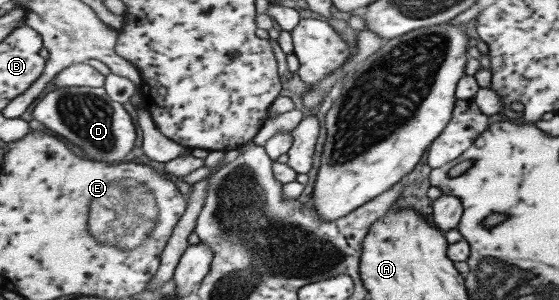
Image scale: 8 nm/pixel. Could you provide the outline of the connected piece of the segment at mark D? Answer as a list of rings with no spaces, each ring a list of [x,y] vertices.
[[[58,87],[37,101],[32,116],[56,137],[79,147],[89,161],[119,165],[135,141],[135,127],[121,104],[113,101],[102,87]]]

